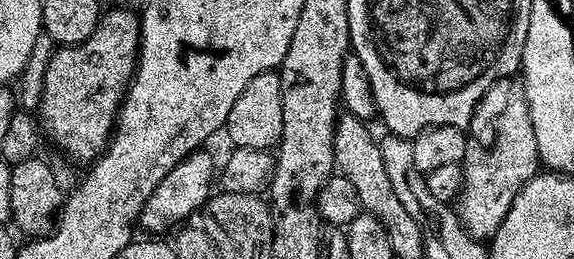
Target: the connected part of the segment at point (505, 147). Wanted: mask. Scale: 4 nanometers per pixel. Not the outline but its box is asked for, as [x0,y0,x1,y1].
[459,87,539,242]

